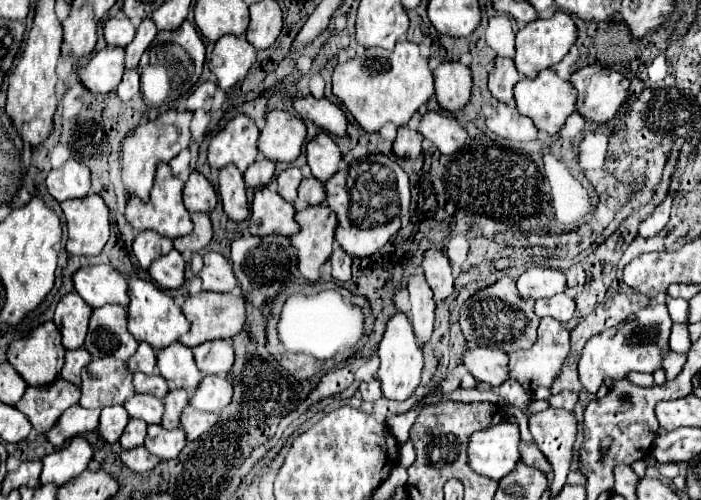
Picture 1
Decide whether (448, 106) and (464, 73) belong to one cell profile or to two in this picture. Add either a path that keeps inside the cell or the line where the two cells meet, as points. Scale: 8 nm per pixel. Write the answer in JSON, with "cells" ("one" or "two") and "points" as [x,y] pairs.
{"cells":"one","points":[[451,105]]}

